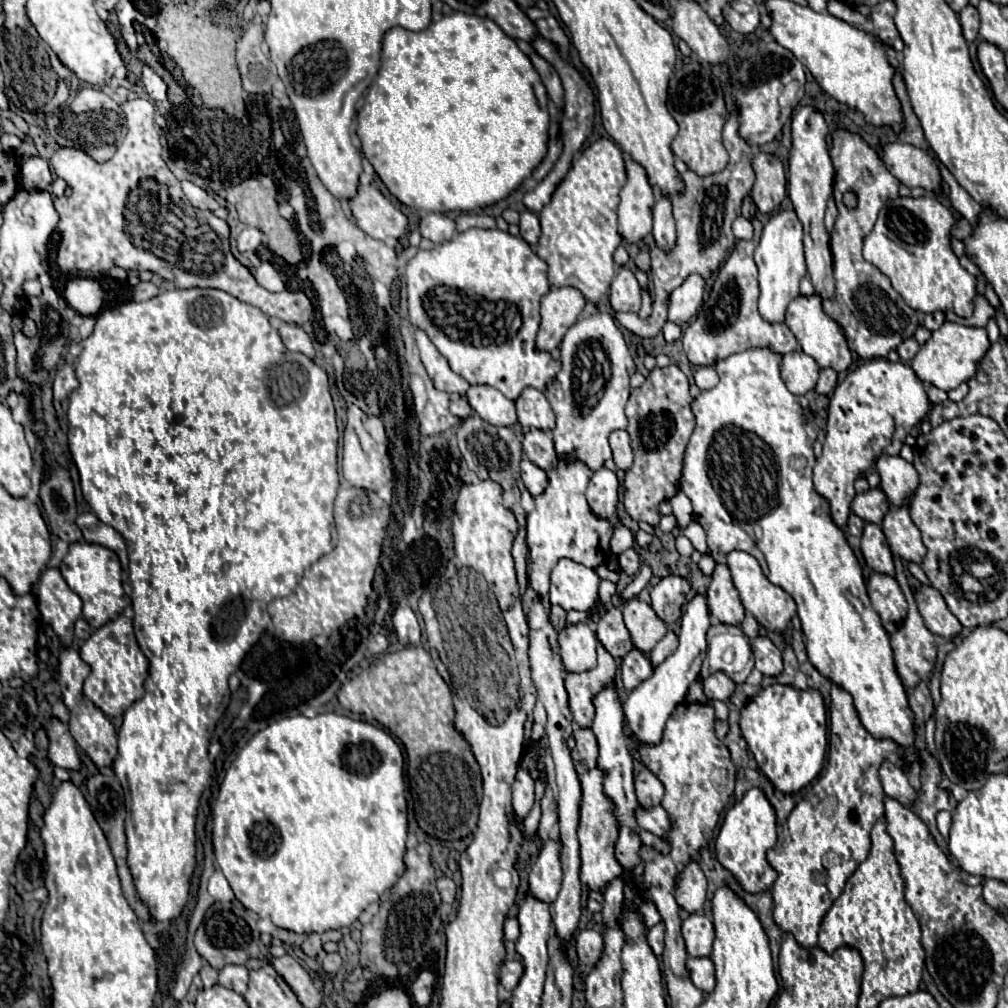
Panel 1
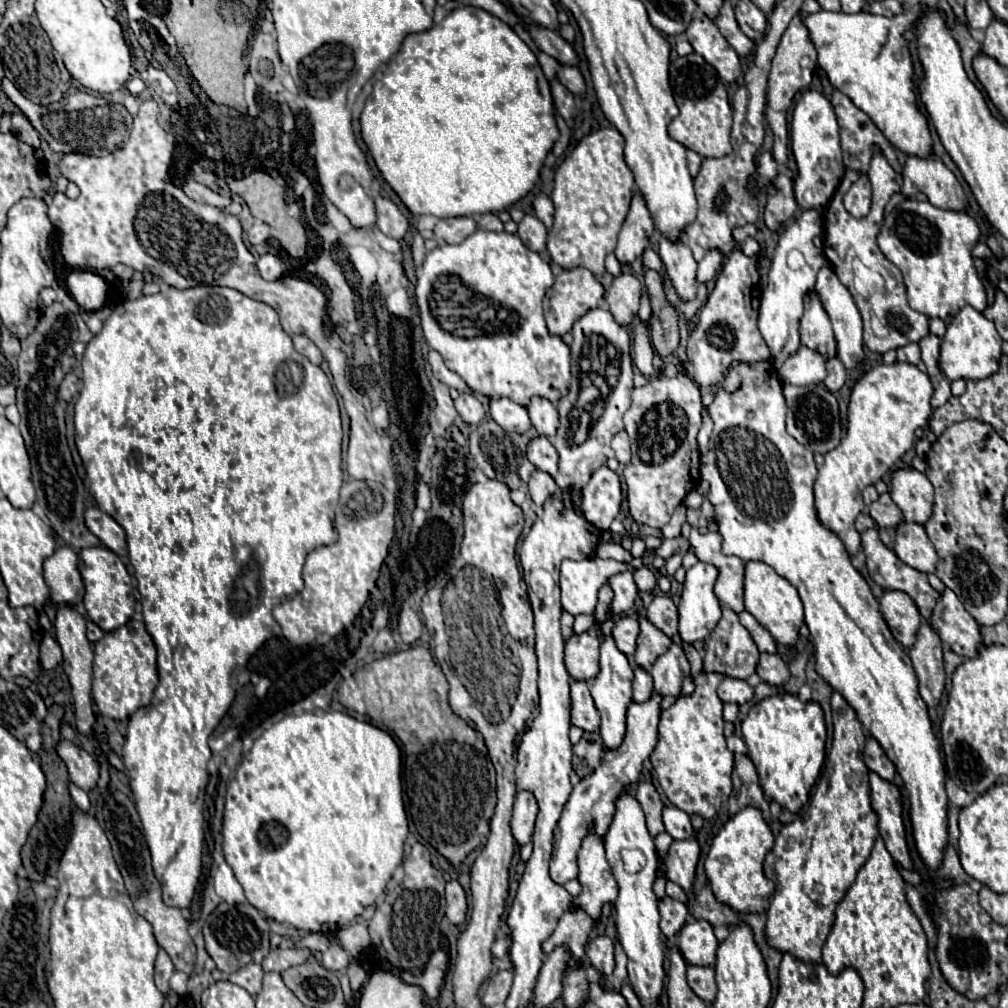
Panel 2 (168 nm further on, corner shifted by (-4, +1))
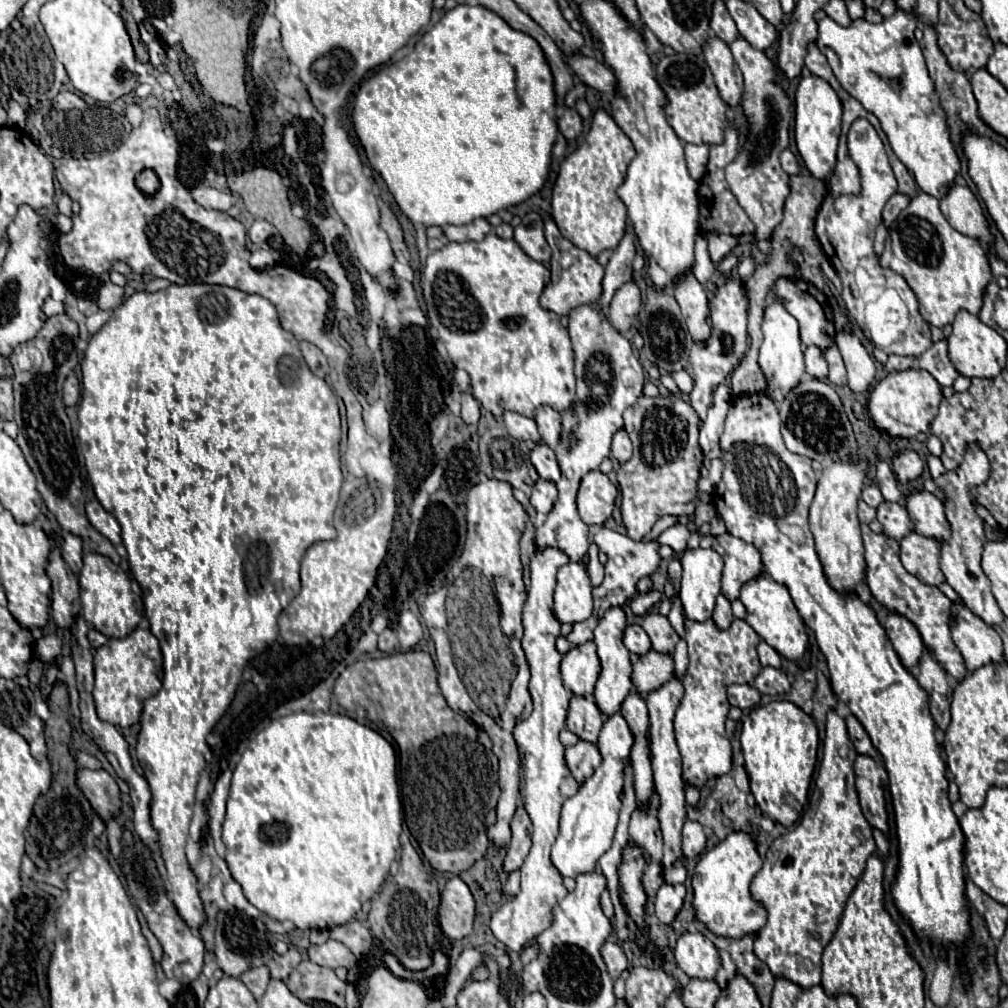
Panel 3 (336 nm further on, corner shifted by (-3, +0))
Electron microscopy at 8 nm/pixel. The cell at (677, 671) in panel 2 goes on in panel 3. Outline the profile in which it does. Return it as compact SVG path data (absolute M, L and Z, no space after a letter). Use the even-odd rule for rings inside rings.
M671 677L665 685L645 695L647 709L649 709L649 725L651 725L651 753L653 753L653 779L657 793L661 797L661 807L657 811L661 831L663 831L663 867L675 865L675 861L685 861L685 855L681 851L681 827L685 817L685 785L681 779L681 755L675 745L673 737L673 715L679 707L679 701L683 699L683 683L679 677Z

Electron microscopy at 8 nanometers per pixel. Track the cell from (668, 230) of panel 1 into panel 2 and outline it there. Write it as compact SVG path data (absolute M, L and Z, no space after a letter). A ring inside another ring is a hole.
M660 238L660 258L666 266L668 278L678 292L678 298L682 302L690 302L696 298L698 280L696 280L696 260L692 256L692 250L684 240L668 242L666 238Z

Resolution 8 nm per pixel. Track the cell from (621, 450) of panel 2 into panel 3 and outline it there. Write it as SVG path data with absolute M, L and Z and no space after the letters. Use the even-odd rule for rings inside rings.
M621 429L613 435L613 443L611 443L611 455L619 461L625 463L631 459L631 441L627 437L627 431Z

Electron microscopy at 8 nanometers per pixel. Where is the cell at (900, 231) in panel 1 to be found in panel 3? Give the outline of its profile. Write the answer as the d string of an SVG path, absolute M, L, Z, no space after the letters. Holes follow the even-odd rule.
M919 193L911 199L909 207L889 227L881 265L897 271L909 283L919 301L921 317L935 327L953 323L959 309L977 315L983 305L987 285L993 275L981 243L955 231L939 209L939 199Z

